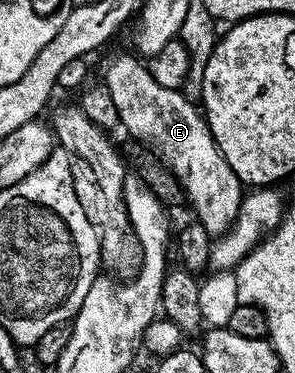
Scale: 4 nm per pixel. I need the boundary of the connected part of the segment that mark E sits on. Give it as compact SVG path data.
M132 52L117 53L108 63L105 69L103 83L114 100L115 108L118 109L118 124L133 137L132 140L140 144L150 145L158 157L168 166L169 170L176 175L182 189L186 193L186 200L195 211L194 216L203 227L206 227L212 237L221 236L233 225L245 194L242 181L235 175L226 157L218 149L217 141L209 129L208 121L205 120L198 106L186 99L184 94L173 88L160 86L155 82L148 66Z

